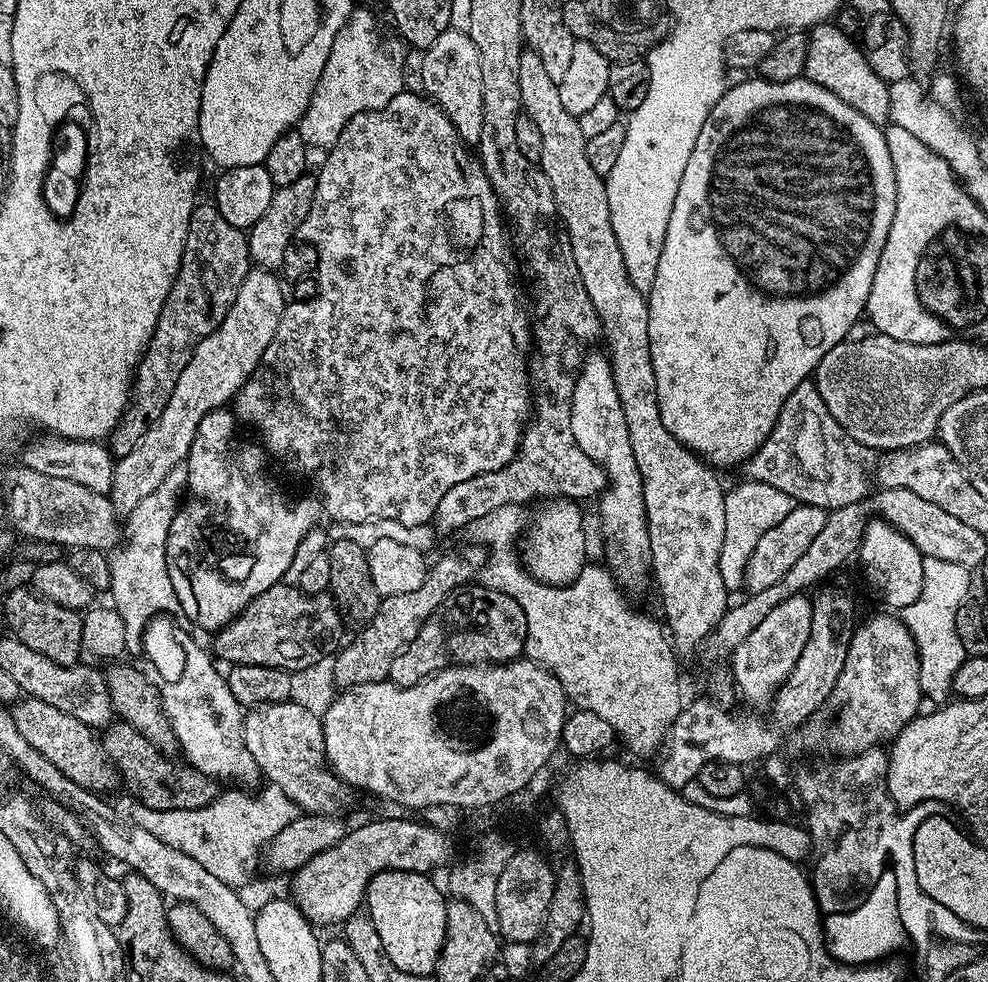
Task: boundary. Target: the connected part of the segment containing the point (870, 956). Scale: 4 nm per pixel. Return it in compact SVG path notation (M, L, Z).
M894 878L874 879L864 900L852 911L848 908L827 913L822 919L822 934L827 951L836 961L848 965L869 965L881 961L882 954L896 951L906 942L906 933L897 918L898 897L894 897Z

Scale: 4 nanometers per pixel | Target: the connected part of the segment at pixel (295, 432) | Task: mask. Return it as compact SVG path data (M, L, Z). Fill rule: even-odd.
M405 90L390 98L386 106L382 106L373 112L363 112L350 122L346 122L346 130L338 138L338 142L327 149L324 165L316 176L316 193L314 194L314 206L310 206L310 214L306 214L306 222L302 222L298 233L299 239L313 244L318 250L318 291L310 300L292 300L285 307L282 314L282 322L278 322L278 334L274 334L274 342L266 346L266 354L259 369L252 374L251 380L247 380L241 386L239 392L234 397L234 415L241 425L249 424L256 428L259 443L262 445L265 453L273 461L277 460L280 464L285 464L292 472L297 472L300 476L305 476L310 483L316 487L315 495L318 497L323 511L328 512L336 520L341 520L344 526L354 524L365 524L368 520L393 520L402 522L402 526L422 526L428 524L436 515L438 502L442 502L442 494L446 490L451 490L453 486L458 486L458 482L466 482L478 474L486 474L506 466L516 456L520 448L520 438L524 434L526 421L530 416L530 360L528 364L528 348L530 352L530 316L520 305L520 292L516 289L516 280L512 277L512 268L508 265L508 248L510 252L510 236L506 231L506 221L503 211L500 207L500 199L496 197L496 192L490 186L490 178L486 178L484 168L475 155L472 156L469 149L460 141L460 135L454 130L450 118L436 104L433 104L427 96L419 91L411 92Z

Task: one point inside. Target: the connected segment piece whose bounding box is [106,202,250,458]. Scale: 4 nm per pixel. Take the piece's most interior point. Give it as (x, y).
(215, 263)

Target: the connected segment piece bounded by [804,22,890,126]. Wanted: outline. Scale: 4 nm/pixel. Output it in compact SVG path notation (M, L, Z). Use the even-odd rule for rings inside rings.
M832 22L812 25L807 38L808 53L804 63L804 76L818 86L830 90L830 94L834 94L846 106L852 106L875 124L887 125L890 114L889 83L878 78L859 43Z

